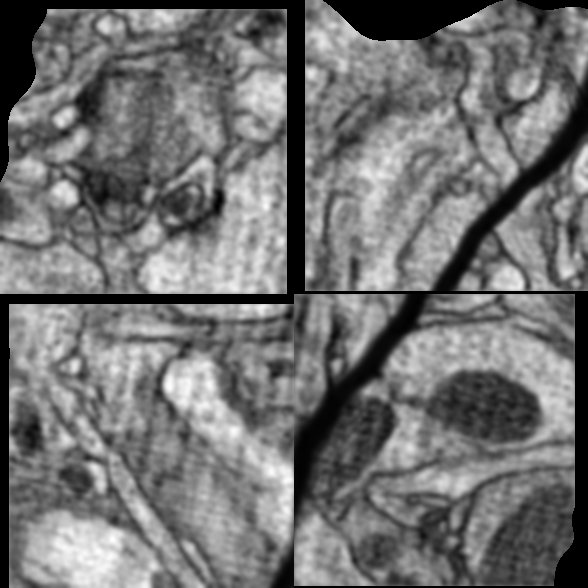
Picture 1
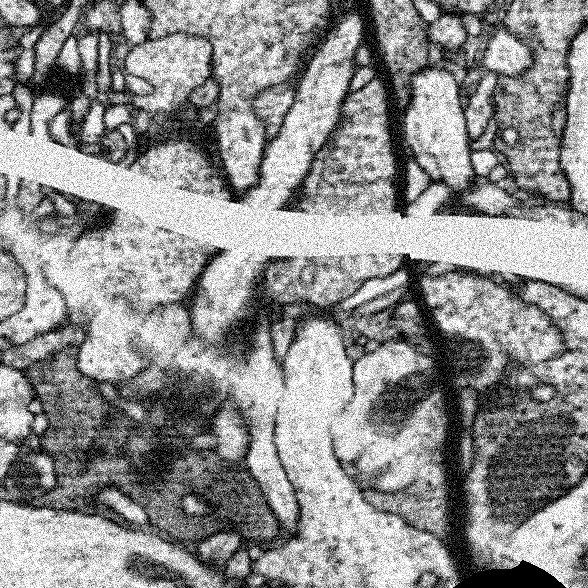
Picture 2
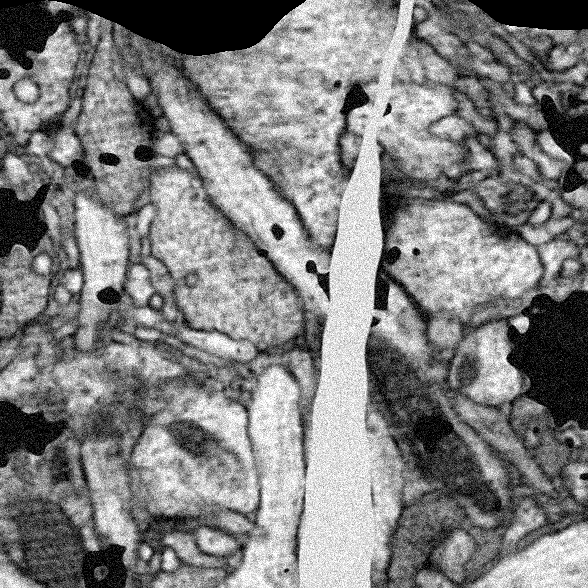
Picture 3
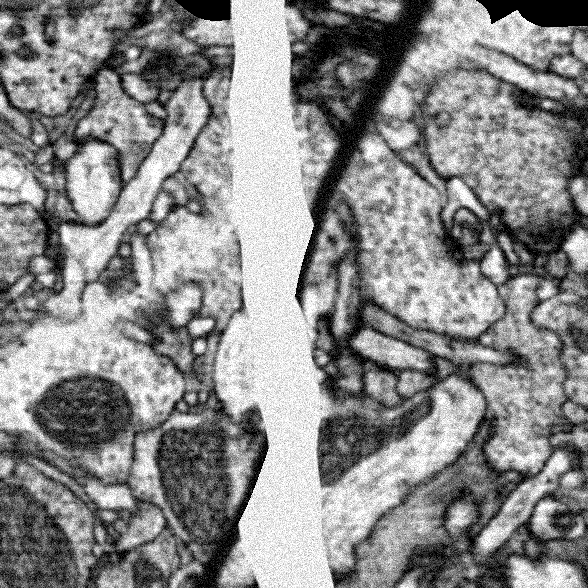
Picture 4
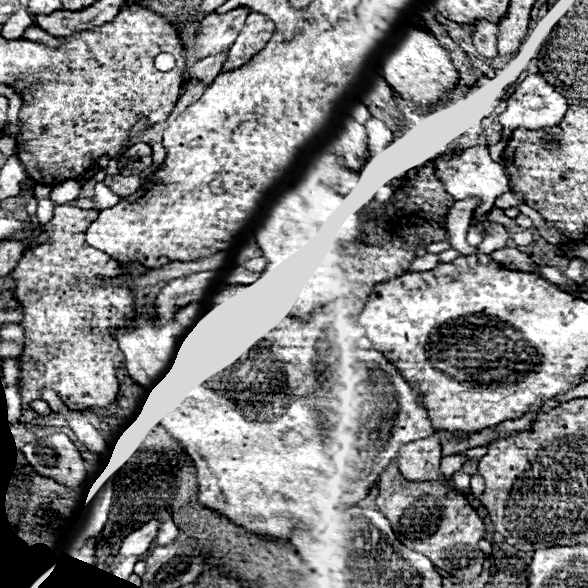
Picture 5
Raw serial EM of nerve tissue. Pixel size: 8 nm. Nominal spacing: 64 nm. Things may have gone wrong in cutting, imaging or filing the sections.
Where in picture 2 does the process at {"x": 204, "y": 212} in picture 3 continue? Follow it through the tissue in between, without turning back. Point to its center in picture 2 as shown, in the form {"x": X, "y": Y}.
{"x": 351, "y": 200}

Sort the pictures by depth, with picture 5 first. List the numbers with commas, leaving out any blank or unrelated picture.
5, 4, 1, 2, 3

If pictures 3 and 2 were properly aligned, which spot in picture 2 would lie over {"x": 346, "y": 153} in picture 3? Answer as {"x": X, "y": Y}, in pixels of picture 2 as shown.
{"x": 213, "y": 105}

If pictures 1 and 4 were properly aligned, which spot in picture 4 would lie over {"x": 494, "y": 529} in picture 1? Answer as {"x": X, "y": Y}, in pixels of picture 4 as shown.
{"x": 70, "y": 532}

